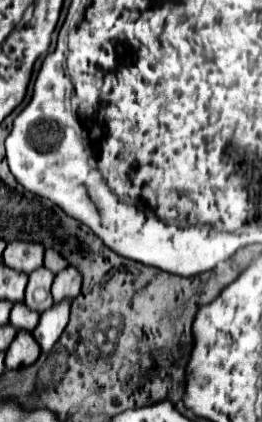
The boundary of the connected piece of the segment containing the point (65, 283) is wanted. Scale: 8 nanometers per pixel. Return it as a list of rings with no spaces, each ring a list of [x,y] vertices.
[[[66,267],[66,271],[60,271],[52,283],[54,303],[60,303],[62,299],[74,301],[74,297],[78,297],[80,293],[80,283],[82,283],[80,273],[74,267]]]

